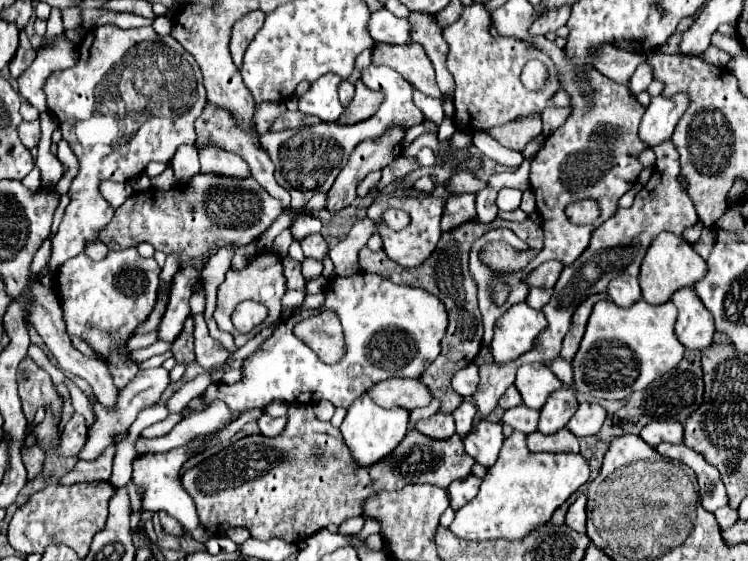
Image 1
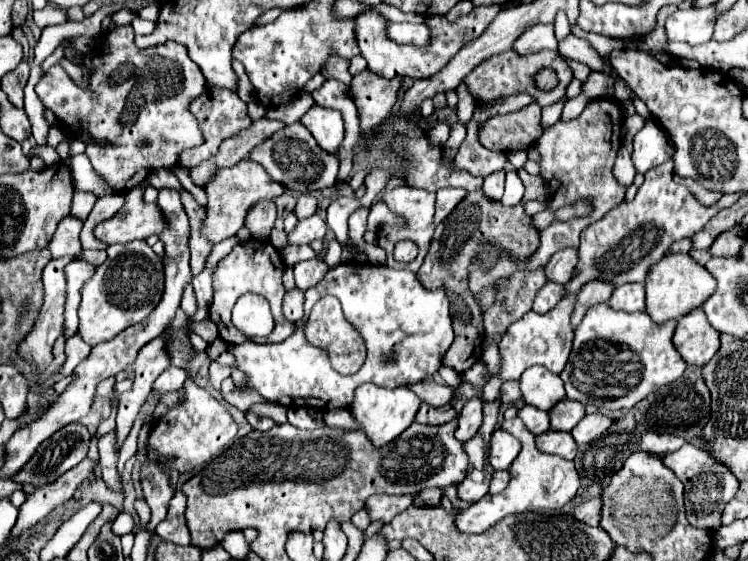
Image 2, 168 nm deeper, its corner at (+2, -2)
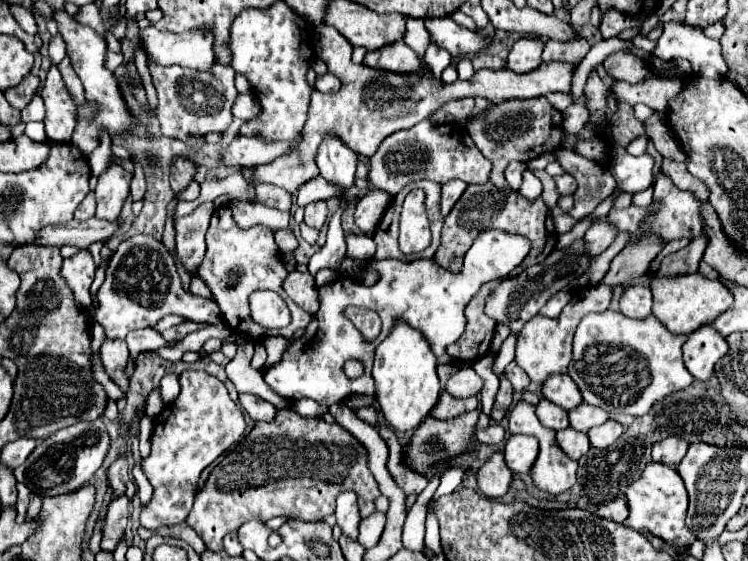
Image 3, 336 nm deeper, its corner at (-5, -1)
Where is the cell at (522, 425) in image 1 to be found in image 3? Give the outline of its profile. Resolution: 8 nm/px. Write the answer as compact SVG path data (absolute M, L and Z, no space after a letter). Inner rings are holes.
M540 399L540 403L536 405L536 415L538 415L540 423L548 429L560 431L560 429L568 427L568 413L562 411L562 407L554 405L548 399Z

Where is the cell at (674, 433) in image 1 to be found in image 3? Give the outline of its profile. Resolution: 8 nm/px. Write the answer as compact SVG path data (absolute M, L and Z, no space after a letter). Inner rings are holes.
M666 437L652 445L652 459L666 465L678 465L688 451L688 443L678 437Z

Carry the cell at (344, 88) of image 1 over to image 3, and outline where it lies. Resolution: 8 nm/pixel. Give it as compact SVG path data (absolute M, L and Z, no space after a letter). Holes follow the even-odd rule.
M326 73L322 77L316 77L316 89L320 93L334 93L334 91L338 91L340 85L342 85L340 79L336 75L332 75L332 73Z

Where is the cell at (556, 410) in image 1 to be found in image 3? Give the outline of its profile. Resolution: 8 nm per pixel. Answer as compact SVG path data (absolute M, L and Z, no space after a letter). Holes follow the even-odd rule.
M580 403L578 407L568 411L568 421L570 427L574 427L576 431L588 431L594 425L600 425L608 419L608 413L600 407L592 407L588 403Z

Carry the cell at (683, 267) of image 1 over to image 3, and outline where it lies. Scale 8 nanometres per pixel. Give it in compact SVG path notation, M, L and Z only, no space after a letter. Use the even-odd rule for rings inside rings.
M700 273L694 275L674 275L674 279L658 279L650 281L650 289L654 295L652 315L658 317L662 325L666 325L672 333L688 335L700 325L712 323L720 313L724 313L732 305L732 293L718 279L708 279Z

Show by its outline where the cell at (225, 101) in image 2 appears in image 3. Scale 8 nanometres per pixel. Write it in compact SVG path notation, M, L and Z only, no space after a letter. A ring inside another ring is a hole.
M150 63L150 73L154 87L158 91L158 119L160 119L160 129L164 135L180 139L190 147L190 153L194 149L206 145L206 135L212 131L226 131L232 123L232 105L238 97L238 91L234 87L234 69L232 67L222 67L218 63L212 65L210 71L192 71L192 69L182 69L182 67L156 67Z

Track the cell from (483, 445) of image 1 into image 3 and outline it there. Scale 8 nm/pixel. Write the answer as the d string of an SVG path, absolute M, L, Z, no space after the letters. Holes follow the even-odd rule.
M510 435L504 445L506 465L514 473L528 473L536 455L538 455L538 441L526 435Z

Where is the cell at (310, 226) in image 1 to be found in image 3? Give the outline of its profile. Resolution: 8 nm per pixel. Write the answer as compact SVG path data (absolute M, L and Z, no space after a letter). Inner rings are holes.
M316 177L308 183L304 183L298 191L298 207L306 207L308 203L316 203L318 199L334 199L334 187L330 187L330 183L326 183L326 179Z

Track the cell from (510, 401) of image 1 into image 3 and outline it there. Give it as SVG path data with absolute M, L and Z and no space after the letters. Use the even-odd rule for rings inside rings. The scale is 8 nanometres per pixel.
M512 361L508 367L506 367L506 377L510 379L510 383L514 385L514 391L524 391L528 385L530 385L530 379L528 379L528 375Z

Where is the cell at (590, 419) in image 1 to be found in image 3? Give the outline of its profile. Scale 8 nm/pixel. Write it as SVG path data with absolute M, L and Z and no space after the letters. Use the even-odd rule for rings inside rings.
M608 419L606 423L602 423L602 425L598 425L598 427L592 427L586 435L588 435L592 447L604 449L604 447L612 445L622 433L624 433L624 427L622 427L618 421Z

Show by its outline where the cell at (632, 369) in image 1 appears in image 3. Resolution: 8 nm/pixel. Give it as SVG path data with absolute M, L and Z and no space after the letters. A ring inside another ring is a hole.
M612 309L590 313L576 329L574 357L568 375L578 385L586 403L638 417L648 413L658 399L682 391L694 381L682 363L680 347L684 341L684 335L670 333L654 315L648 315L646 319L630 319ZM636 371L638 379L634 377L634 381L630 381L628 377Z

